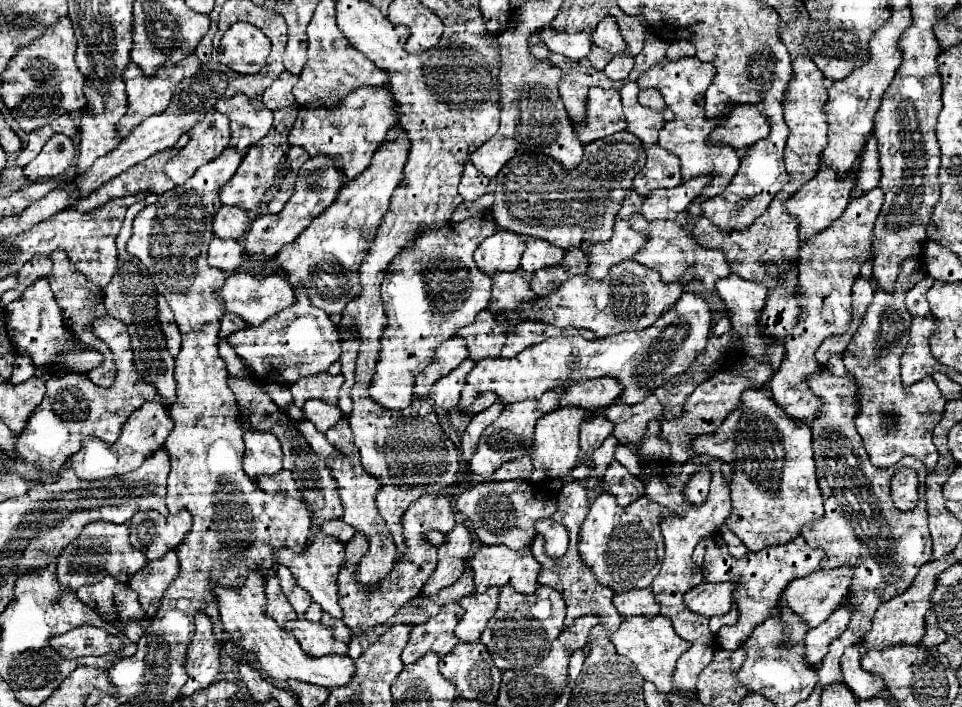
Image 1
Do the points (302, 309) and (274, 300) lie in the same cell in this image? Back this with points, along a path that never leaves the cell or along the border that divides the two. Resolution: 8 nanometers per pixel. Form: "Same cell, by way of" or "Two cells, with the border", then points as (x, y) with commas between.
Two cells, with the border (247, 325), (261, 325), (272, 315), (294, 304), (295, 297), (292, 286)

